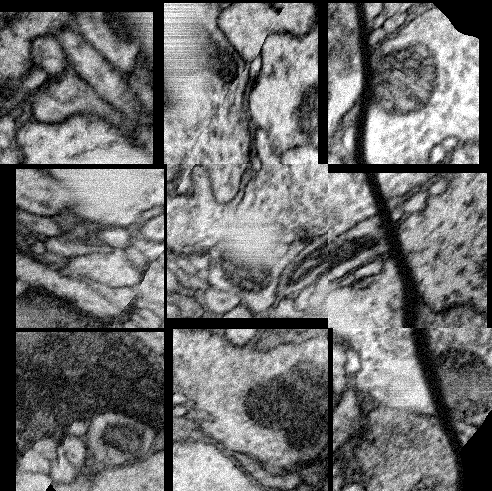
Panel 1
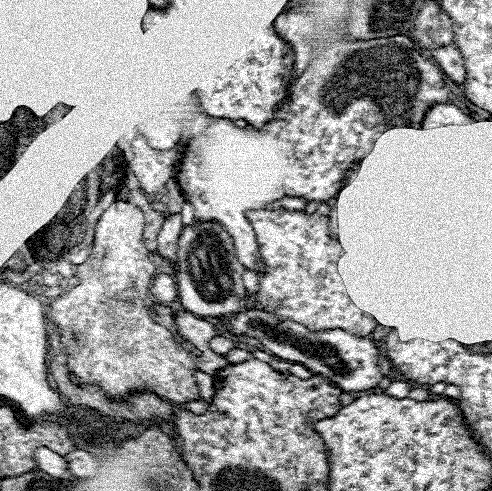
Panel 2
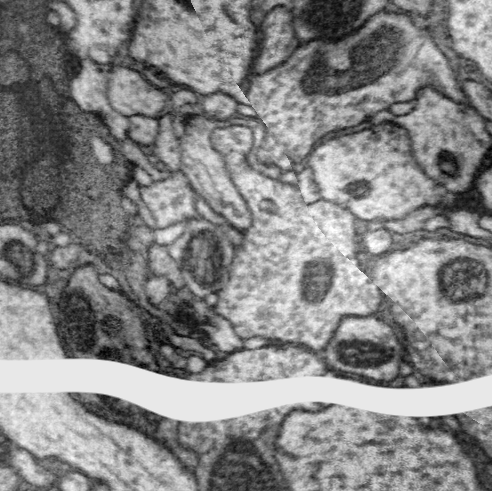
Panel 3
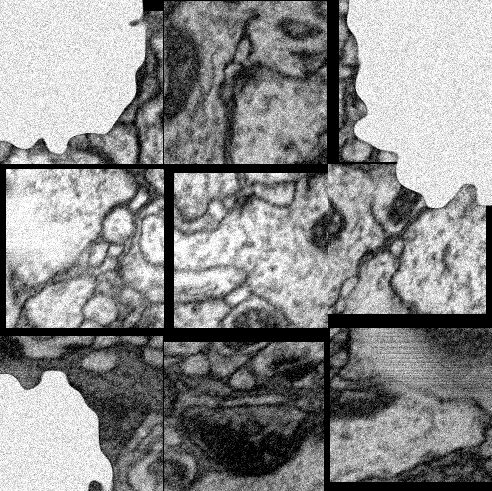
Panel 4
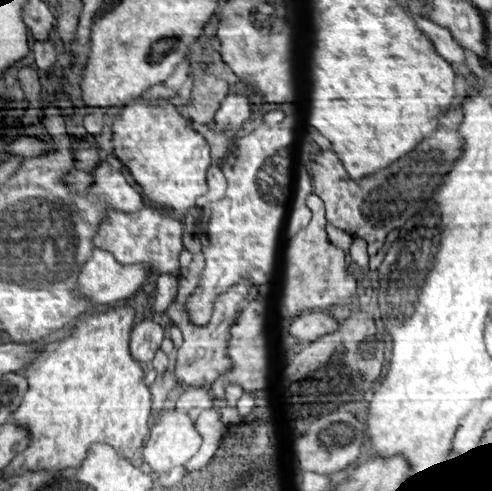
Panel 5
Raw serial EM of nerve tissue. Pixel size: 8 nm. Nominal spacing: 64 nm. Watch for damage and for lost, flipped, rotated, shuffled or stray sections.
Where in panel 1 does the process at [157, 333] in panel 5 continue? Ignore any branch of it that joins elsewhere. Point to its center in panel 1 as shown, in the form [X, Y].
[158, 229]

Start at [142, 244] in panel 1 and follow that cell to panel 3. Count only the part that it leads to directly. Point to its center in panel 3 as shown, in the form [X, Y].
[204, 166]

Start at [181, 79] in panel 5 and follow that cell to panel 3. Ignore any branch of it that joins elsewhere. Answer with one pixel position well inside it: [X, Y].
[465, 220]

